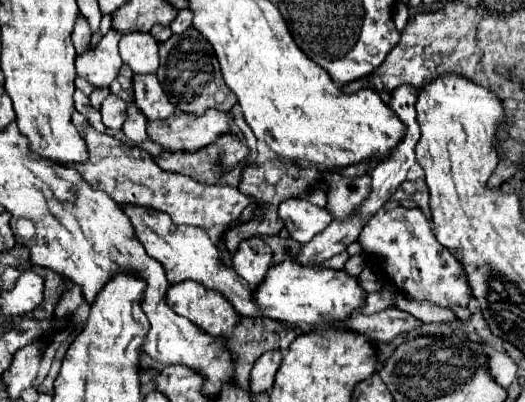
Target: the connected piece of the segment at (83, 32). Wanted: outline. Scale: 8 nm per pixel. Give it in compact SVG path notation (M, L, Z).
M80 16L78 18L78 22L76 22L76 28L74 28L74 34L72 34L72 42L74 42L74 48L76 48L76 52L84 52L84 50L88 50L88 46L90 46L90 26L88 26L88 20L84 18L84 16Z

